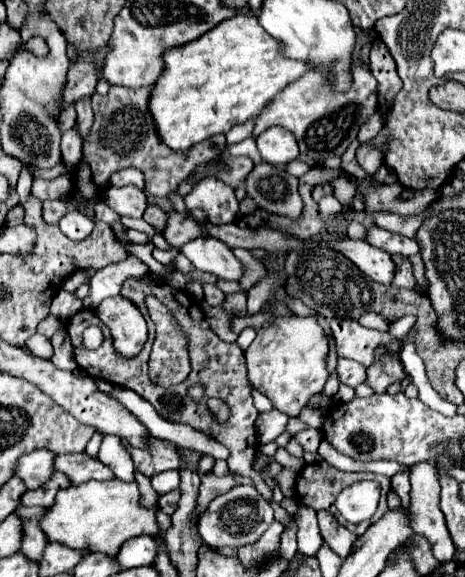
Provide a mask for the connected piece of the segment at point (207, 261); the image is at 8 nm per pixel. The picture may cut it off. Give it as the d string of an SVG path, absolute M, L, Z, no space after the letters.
M196 238L182 246L182 254L202 272L212 272L224 280L240 280L242 266L232 250L218 238Z

